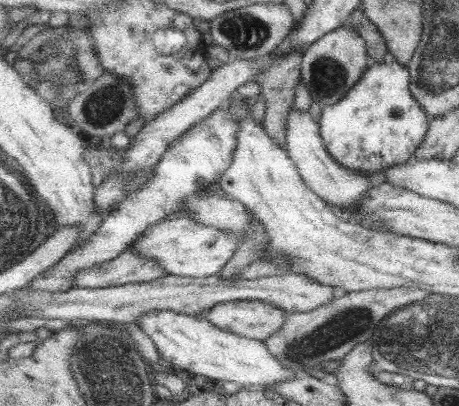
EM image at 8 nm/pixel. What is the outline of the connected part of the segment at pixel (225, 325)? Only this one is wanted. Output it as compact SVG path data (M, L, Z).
M229 301L206 312L219 329L259 341L268 340L286 324L287 311L263 301Z

